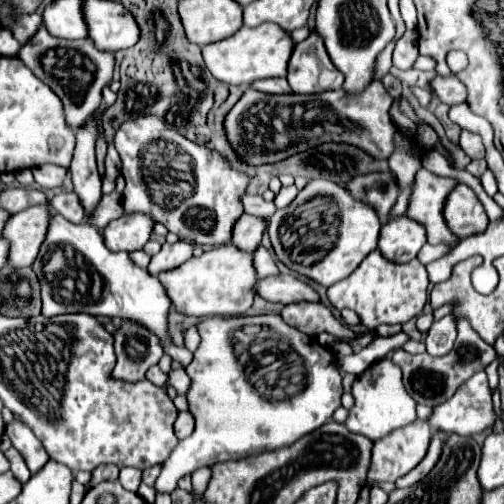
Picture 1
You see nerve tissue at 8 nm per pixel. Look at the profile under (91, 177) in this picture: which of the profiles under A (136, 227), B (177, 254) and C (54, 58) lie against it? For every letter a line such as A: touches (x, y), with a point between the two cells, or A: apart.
A: apart
B: apart
C: touches (85, 124)

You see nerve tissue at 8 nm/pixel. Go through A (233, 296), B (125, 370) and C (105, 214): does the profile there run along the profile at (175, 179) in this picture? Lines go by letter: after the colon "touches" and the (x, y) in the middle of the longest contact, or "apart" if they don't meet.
A: touches (217, 246)
B: apart
C: touches (121, 204)

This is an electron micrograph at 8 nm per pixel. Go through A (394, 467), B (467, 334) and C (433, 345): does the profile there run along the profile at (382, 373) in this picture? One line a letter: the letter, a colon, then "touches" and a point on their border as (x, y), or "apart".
A: touches (393, 430)
B: touches (402, 380)
C: apart

